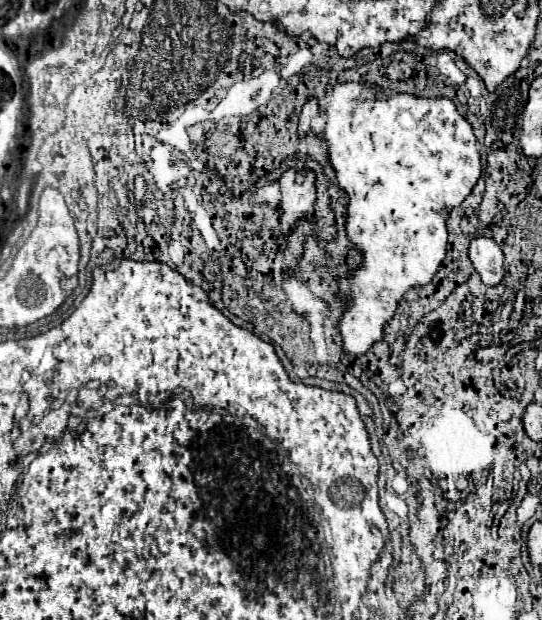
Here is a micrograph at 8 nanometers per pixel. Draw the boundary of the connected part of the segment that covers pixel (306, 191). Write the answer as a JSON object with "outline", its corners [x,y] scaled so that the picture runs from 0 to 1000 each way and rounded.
{"outline":[[[531,274],[517,287],[517,303],[520,303],[517,335],[524,339],[520,345],[520,381],[524,381],[535,371],[539,358],[579,342],[579,323],[583,323],[579,281],[561,277],[550,287],[542,274]]]}

